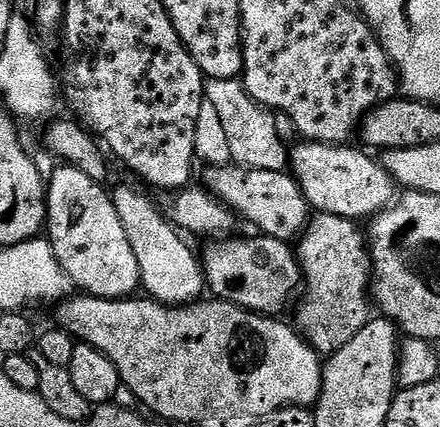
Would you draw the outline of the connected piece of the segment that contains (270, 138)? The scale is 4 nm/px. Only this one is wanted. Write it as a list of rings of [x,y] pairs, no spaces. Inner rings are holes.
[[[210,79],[205,85],[205,101],[215,112],[219,120],[219,129],[223,132],[223,141],[227,144],[227,153],[232,162],[241,169],[253,171],[284,172],[289,165],[289,149],[283,146],[283,137],[279,134],[276,114],[259,105],[249,95],[239,79]]]

